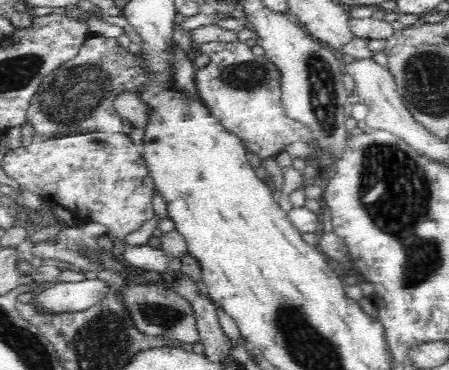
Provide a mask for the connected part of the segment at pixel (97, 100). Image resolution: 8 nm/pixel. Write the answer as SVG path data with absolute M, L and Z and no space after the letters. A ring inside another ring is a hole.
M91 35L83 43L77 57L67 61L61 67L48 73L41 81L26 113L26 123L35 129L37 138L56 138L57 136L75 135L81 132L125 132L129 134L134 129L127 119L117 115L113 101L123 91L138 93L142 83L148 78L146 71L142 71L138 59L125 53L117 47L115 39L103 39Z

